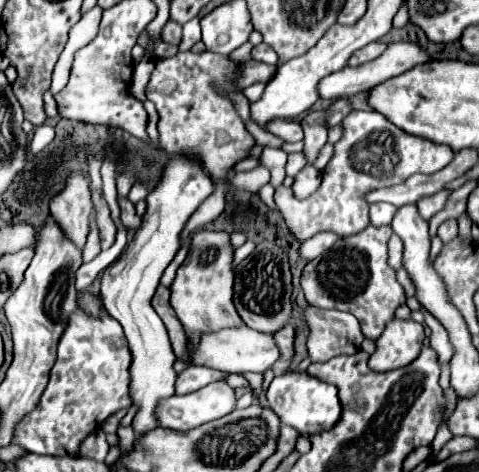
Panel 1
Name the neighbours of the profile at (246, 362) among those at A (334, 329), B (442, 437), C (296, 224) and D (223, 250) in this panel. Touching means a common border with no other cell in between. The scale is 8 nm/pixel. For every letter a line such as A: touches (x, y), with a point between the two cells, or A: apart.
A: apart
B: apart
C: apart
D: touches (217, 331)

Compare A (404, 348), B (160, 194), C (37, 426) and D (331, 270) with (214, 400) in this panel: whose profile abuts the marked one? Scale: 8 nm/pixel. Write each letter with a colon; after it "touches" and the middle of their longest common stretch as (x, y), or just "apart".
A: apart
B: touches (157, 407)
C: apart
D: apart

